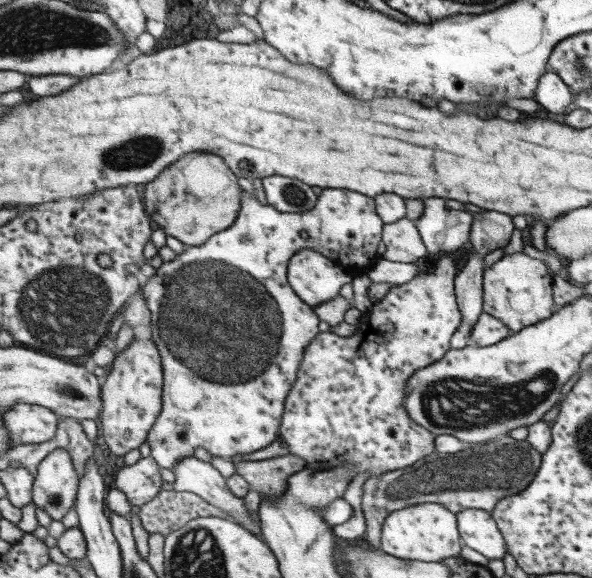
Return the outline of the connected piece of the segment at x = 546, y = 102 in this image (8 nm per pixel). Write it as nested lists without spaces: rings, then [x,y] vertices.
[[[546,69],[544,75],[537,80],[533,99],[550,113],[564,113],[564,108],[572,101],[568,87],[558,75]]]

